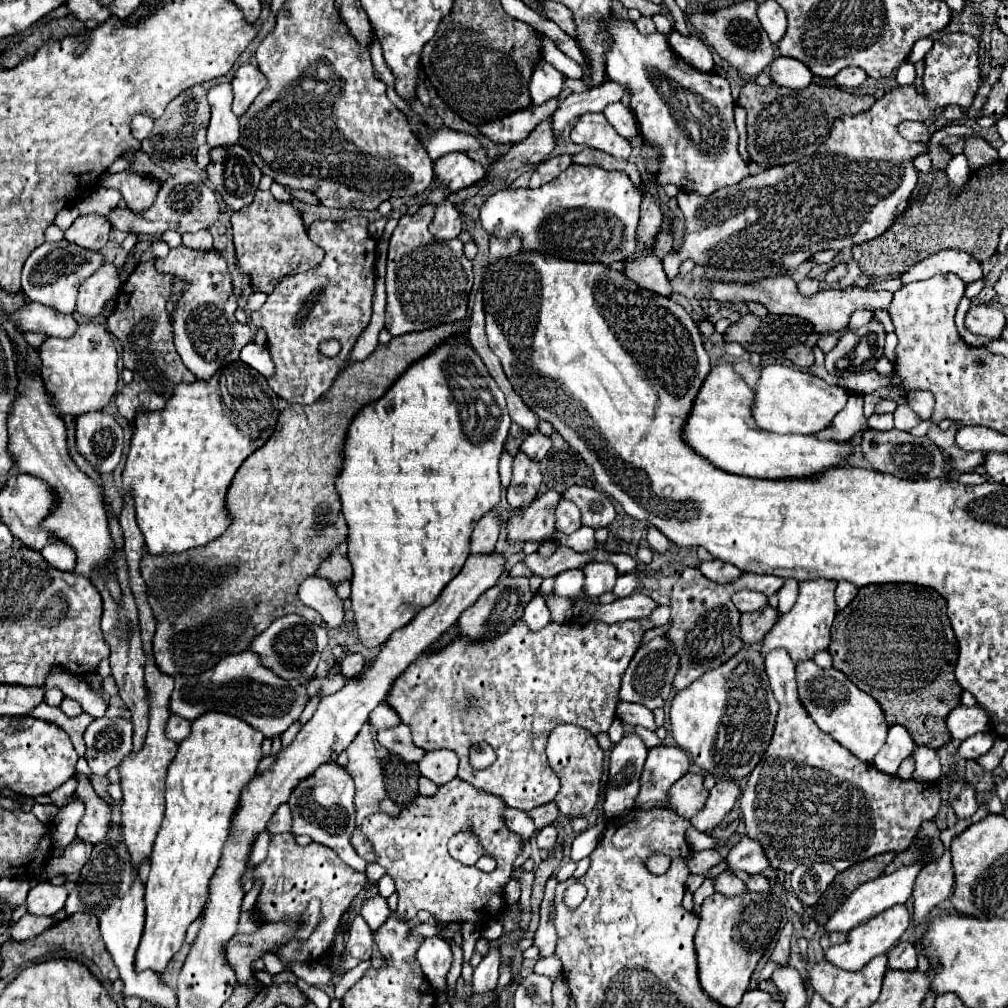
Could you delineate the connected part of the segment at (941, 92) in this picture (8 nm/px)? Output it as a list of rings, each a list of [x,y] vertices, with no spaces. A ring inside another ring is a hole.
[[[947,33],[939,39],[933,41],[933,49],[925,55],[925,75],[923,75],[923,91],[919,93],[915,87],[902,87],[898,86],[895,89],[891,89],[889,93],[885,93],[881,99],[877,99],[871,109],[867,109],[865,113],[861,115],[841,115],[831,133],[829,133],[829,139],[817,149],[817,153],[809,155],[809,157],[803,157],[801,161],[797,163],[789,163],[789,165],[781,165],[781,167],[771,167],[755,177],[745,177],[745,181],[741,181],[739,185],[731,185],[729,189],[719,189],[717,193],[709,195],[709,197],[701,197],[697,193],[679,193],[677,199],[679,199],[679,207],[685,215],[685,223],[687,223],[687,231],[685,231],[685,241],[683,241],[683,247],[679,251],[673,251],[669,257],[665,257],[663,261],[663,269],[669,280],[672,280],[679,273],[681,263],[689,257],[693,259],[695,263],[711,263],[711,265],[721,265],[721,267],[729,267],[729,269],[747,269],[747,271],[753,271],[753,269],[763,269],[763,267],[771,267],[771,265],[777,265],[777,267],[785,267],[785,269],[795,269],[799,267],[803,261],[807,261],[811,255],[819,253],[819,251],[825,251],[825,249],[847,249],[851,245],[859,245],[859,243],[865,243],[865,241],[871,241],[879,235],[883,235],[891,225],[893,221],[909,207],[909,197],[917,185],[917,169],[913,165],[913,159],[921,153],[927,153],[927,145],[923,143],[909,143],[905,137],[899,135],[897,131],[897,125],[903,123],[903,121],[918,121],[924,122],[931,116],[933,111],[937,107],[947,107],[947,105],[959,105],[961,109],[967,109],[973,105],[973,99],[975,99],[975,93],[977,89],[983,85],[983,75],[981,75],[981,69],[979,69],[979,39],[973,37],[973,35],[967,35],[967,33]]]

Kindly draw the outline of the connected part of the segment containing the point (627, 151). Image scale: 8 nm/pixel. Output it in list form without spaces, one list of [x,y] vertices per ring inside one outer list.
[[[603,113],[581,115],[571,129],[571,139],[577,145],[601,149],[619,159],[629,159],[631,155],[631,143],[609,125]]]

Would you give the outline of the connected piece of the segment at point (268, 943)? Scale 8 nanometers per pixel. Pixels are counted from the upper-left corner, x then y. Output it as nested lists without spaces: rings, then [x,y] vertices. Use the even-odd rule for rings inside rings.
[[[313,899],[309,901],[311,905],[307,905],[305,909],[305,917],[301,917],[301,921],[277,921],[277,923],[263,923],[259,925],[253,933],[249,935],[241,935],[237,933],[229,945],[227,945],[227,959],[231,963],[231,967],[237,973],[237,981],[247,984],[259,983],[256,977],[251,975],[251,965],[261,959],[265,953],[277,953],[277,945],[285,945],[285,941],[289,941],[289,937],[299,937],[301,939],[309,939],[309,933],[313,933],[313,929],[317,927],[317,921],[321,921],[321,901]]]

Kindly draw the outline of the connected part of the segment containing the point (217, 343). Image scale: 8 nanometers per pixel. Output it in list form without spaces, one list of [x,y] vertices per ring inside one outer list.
[[[179,245],[179,247],[171,249],[165,259],[157,259],[155,267],[157,267],[157,271],[173,274],[177,276],[176,278],[187,283],[185,291],[183,291],[183,295],[181,295],[181,299],[179,299],[173,315],[171,315],[171,323],[173,323],[173,329],[175,329],[175,347],[177,347],[177,353],[179,353],[181,361],[185,363],[185,367],[189,371],[193,371],[197,379],[209,379],[223,365],[237,361],[241,349],[253,339],[253,331],[251,331],[249,325],[241,325],[235,319],[237,301],[233,297],[231,275],[227,271],[225,259],[217,251],[193,251],[185,245]]]

